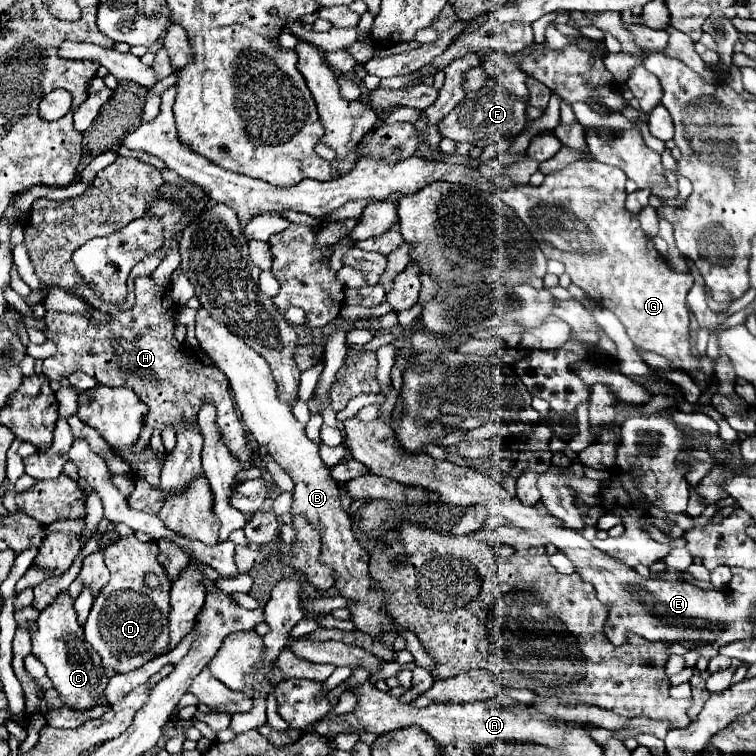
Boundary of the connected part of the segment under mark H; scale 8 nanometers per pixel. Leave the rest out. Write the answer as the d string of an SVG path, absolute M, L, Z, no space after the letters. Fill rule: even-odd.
M141 276L135 280L135 294L135 308L115 314L105 326L97 326L85 316L47 312L47 340L55 342L57 352L43 360L43 374L49 380L61 382L73 372L85 372L99 384L131 388L141 402L149 406L145 424L159 432L167 426L177 428L179 422L197 420L201 404L211 402L217 408L217 426L223 444L241 464L245 464L245 468L249 468L253 464L253 448L247 440L243 420L239 420L233 408L227 378L213 364L189 358L185 346L175 340L173 330L179 306L173 302L169 288L155 284L151 276Z

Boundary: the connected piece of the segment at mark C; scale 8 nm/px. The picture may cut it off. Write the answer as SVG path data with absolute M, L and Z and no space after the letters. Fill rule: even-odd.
M63 592L61 598L51 602L37 620L37 632L31 636L31 654L37 656L47 668L47 676L57 688L63 704L73 712L87 712L95 706L109 706L107 700L101 700L107 688L107 674L101 666L99 654L83 636L83 628L77 624L73 600L69 592Z

